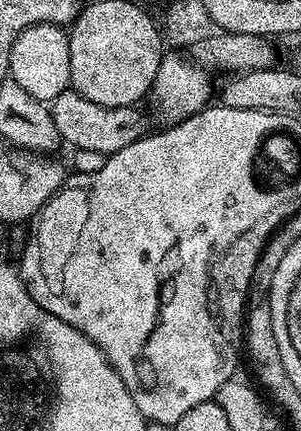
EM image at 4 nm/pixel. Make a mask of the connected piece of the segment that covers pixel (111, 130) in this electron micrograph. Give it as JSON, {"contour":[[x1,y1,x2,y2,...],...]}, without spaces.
{"contour":[[71,88,61,92,50,104,50,109,61,143,72,150,110,155,134,144,150,130,149,115,144,115,139,105,106,108,102,104,94,104,94,100,86,100,86,96]]}

